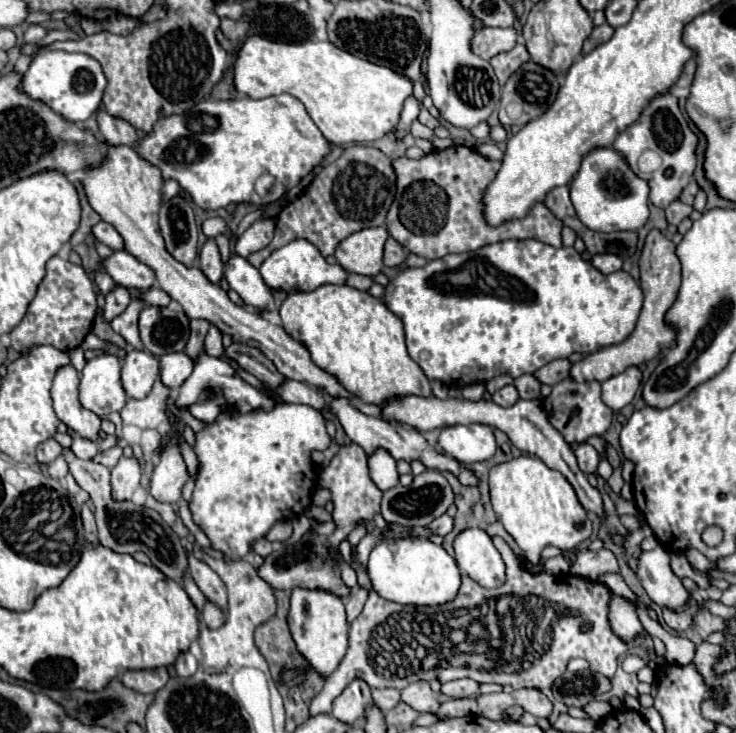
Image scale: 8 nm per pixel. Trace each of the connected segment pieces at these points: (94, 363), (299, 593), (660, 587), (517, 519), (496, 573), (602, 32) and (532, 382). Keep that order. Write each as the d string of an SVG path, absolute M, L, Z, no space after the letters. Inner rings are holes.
M98 354L90 358L80 374L80 402L100 418L122 410L126 392L120 384L120 360L112 354Z
M294 588L290 596L288 628L298 652L308 660L308 664L324 678L328 678L334 668L342 662L348 648L348 622L344 612L344 602L324 590L302 590Z
M664 548L642 550L636 558L636 576L654 604L682 610L688 602L688 590L670 568L670 554Z
M520 456L494 466L490 470L490 500L502 526L532 564L541 561L540 552L546 546L572 550L594 532L592 520L588 520L588 512L578 502L570 482L536 456Z
M470 528L454 540L456 562L460 570L484 588L498 588L506 582L506 568L492 538L480 530Z
M602 24L602 26L596 26L594 28L594 32L590 34L590 38L586 40L586 46L598 46L598 44L602 44L602 42L606 42L606 40L610 40L610 36L614 34L614 28L612 26L608 26L608 24Z
M522 374L520 378L514 380L514 386L518 388L522 400L538 400L542 384L536 380L534 374Z

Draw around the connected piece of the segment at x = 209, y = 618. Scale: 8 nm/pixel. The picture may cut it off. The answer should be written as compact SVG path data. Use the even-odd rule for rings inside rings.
M206 602L204 610L202 610L202 616L204 616L204 622L210 630L220 628L224 624L224 618L226 618L226 614L220 608L216 608L212 602Z

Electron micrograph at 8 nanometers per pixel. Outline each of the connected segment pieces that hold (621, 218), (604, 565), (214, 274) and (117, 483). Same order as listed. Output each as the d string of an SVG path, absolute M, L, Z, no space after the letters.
M594 148L580 164L578 174L570 182L570 200L582 224L596 232L638 230L648 220L648 192L646 180L636 176L626 160L614 148Z
M582 550L576 554L576 560L570 566L570 572L576 576L582 576L586 580L596 582L598 576L608 572L620 572L618 560L610 550Z
M208 240L202 246L198 268L214 284L218 284L222 280L222 276L224 276L224 264L222 264L222 258L220 258L220 252L218 252L218 246L216 246L214 240Z
M122 456L118 460L118 464L112 468L112 490L114 490L114 498L116 500L130 500L134 490L140 484L140 476L142 476L142 466L138 462L136 456Z

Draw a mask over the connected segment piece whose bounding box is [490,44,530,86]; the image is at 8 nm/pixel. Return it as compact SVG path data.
M516 44L512 50L500 52L498 56L494 56L490 60L490 64L492 64L492 68L494 68L496 76L498 76L498 82L504 86L504 82L508 80L508 76L512 72L516 72L528 60L530 60L530 54L528 54L526 46L524 44Z

